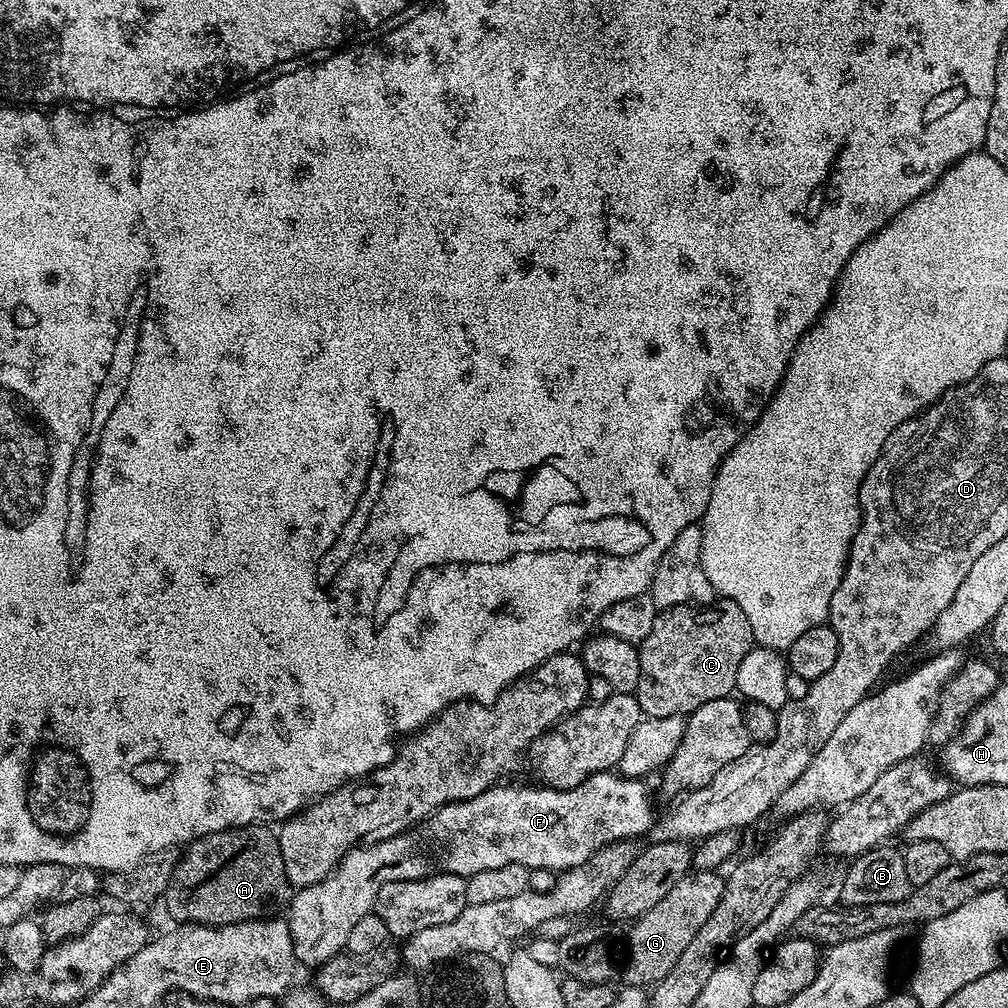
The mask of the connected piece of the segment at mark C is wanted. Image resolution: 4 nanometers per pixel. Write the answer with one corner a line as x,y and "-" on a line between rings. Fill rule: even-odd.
723,598
703,606
683,604
677,608
657,611
650,634
638,645
640,654
640,677
634,693
641,713
648,718
687,717
706,702
714,702
736,692
738,666
742,658
754,646
750,622
742,614
742,606

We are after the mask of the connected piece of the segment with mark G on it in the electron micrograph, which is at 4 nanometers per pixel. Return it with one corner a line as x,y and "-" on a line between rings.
691,871
683,876
666,898
651,910
646,910
637,920
631,921
628,932
628,961
624,964
625,985
634,988
651,989
660,984
674,970
678,958
682,958
686,946
694,939
694,934
706,926
706,920
718,906
724,893
725,877
719,871

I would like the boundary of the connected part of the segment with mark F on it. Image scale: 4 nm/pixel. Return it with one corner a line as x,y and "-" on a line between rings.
609,770
594,774
573,788
497,786
478,794
478,798
442,806
428,819
421,820
415,828
350,849
341,856
340,865
329,876
322,878
322,882
299,889
286,909
297,961
303,967
305,964
309,970
315,970
330,958
341,955
348,947
350,930
354,930
355,924
366,913
375,909
378,890
390,882
421,880
438,872
467,878
482,870
494,870
507,864
521,864
530,870
545,868
559,874
584,864
606,846
635,841
635,836
647,837
654,827
654,819
648,792
642,785
640,780
621,778
615,771

